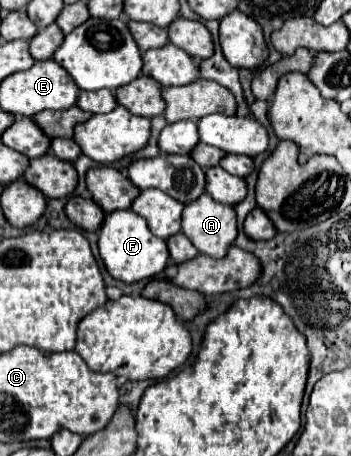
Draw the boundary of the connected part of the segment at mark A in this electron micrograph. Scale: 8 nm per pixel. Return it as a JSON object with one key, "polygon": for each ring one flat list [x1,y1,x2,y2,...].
{"polygon":[[202,194,184,206,182,232,202,254,222,258,238,236,236,212,232,206,212,200,210,194]]}

